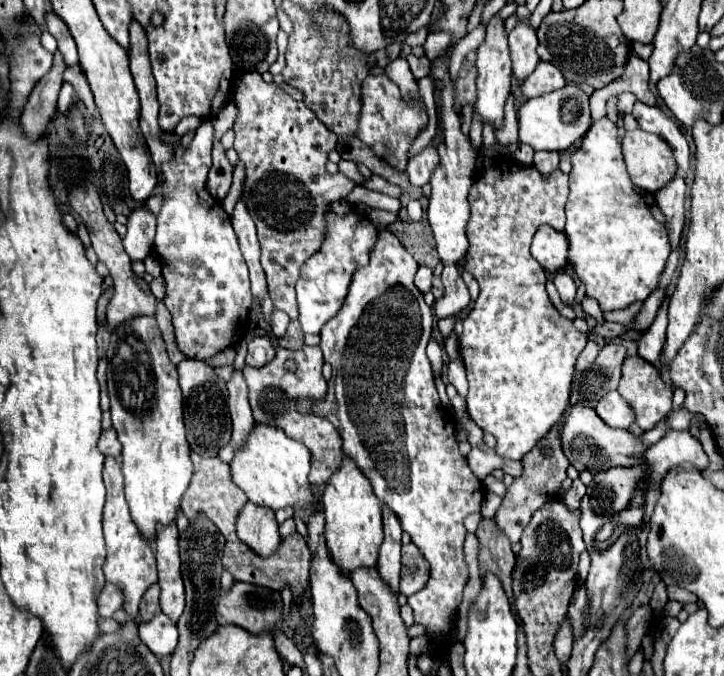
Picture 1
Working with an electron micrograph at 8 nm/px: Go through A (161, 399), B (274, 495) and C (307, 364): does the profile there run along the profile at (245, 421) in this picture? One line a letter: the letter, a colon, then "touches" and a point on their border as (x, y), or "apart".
A: apart
B: touches (245, 437)
C: touches (247, 395)

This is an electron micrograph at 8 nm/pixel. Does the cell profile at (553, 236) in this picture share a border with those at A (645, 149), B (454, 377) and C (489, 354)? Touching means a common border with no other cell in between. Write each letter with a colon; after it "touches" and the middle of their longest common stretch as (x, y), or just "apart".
A: apart
B: apart
C: touches (531, 243)

